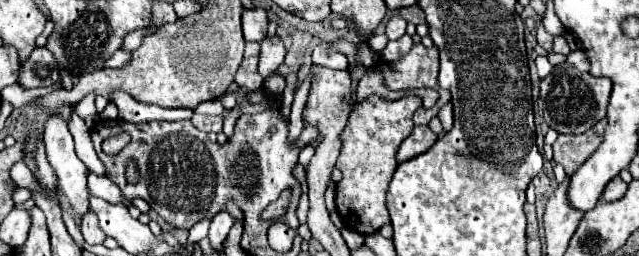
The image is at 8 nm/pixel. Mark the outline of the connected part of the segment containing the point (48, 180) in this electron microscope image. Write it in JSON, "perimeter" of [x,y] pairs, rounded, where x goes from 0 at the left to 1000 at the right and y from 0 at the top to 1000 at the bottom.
{"perimeter":[[[67,566],[58,582],[55,629],[58,629],[58,684],[61,684],[61,699],[64,699],[64,723],[86,754],[86,746],[89,746],[89,699],[86,699],[86,676],[83,676],[80,645],[77,645],[74,621],[70,621],[70,574],[67,574]]]}

